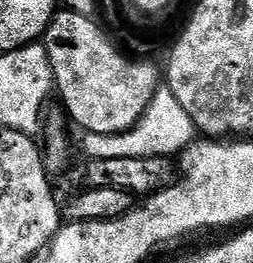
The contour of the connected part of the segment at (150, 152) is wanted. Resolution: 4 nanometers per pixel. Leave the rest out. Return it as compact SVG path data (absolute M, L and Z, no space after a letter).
M167 86L157 88L152 101L142 114L142 118L130 130L118 134L87 133L83 138L87 159L98 158L154 158L179 154L189 148L197 139L198 133L190 114L182 107L182 102L174 98Z

